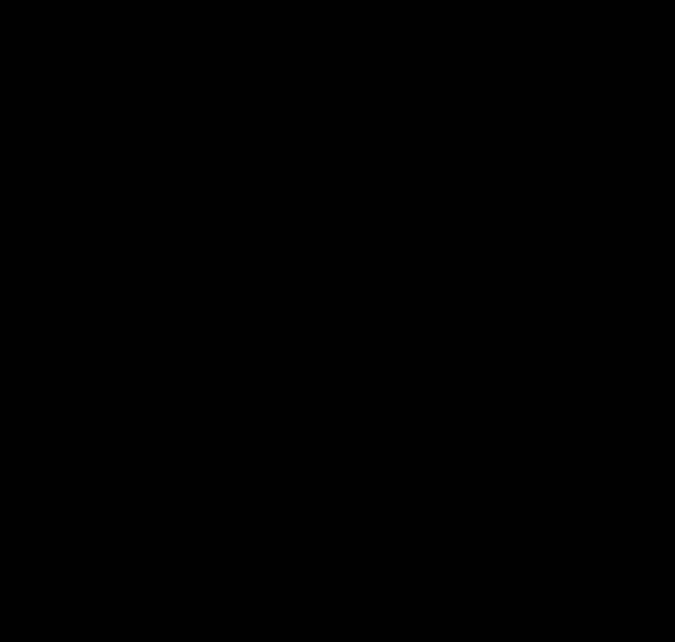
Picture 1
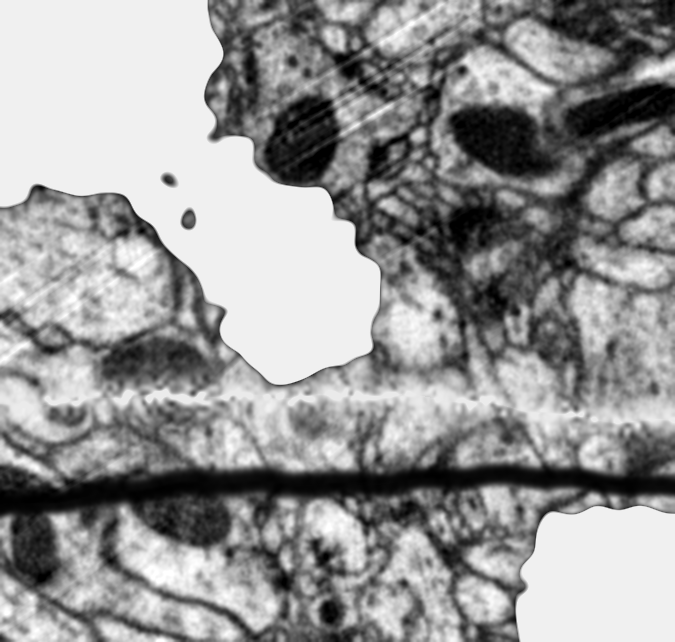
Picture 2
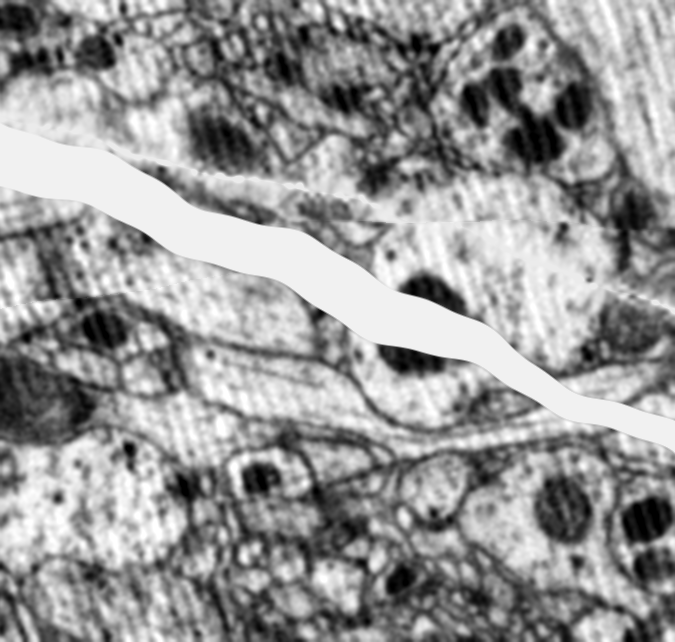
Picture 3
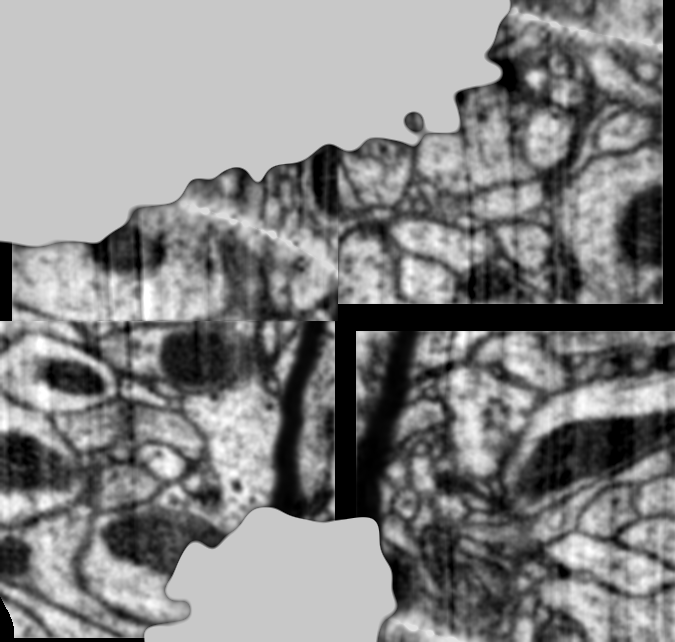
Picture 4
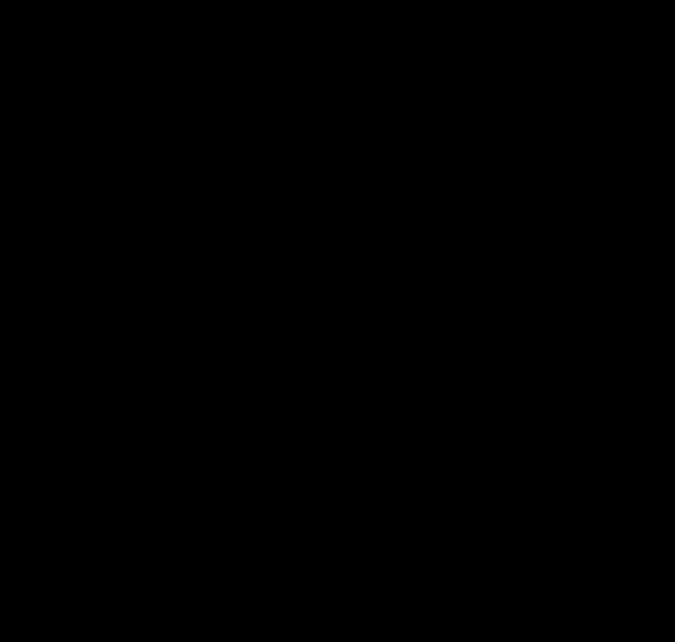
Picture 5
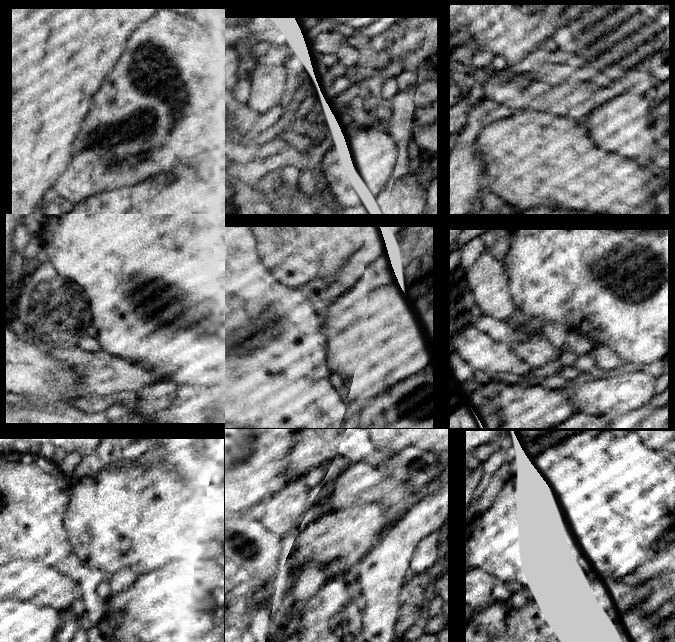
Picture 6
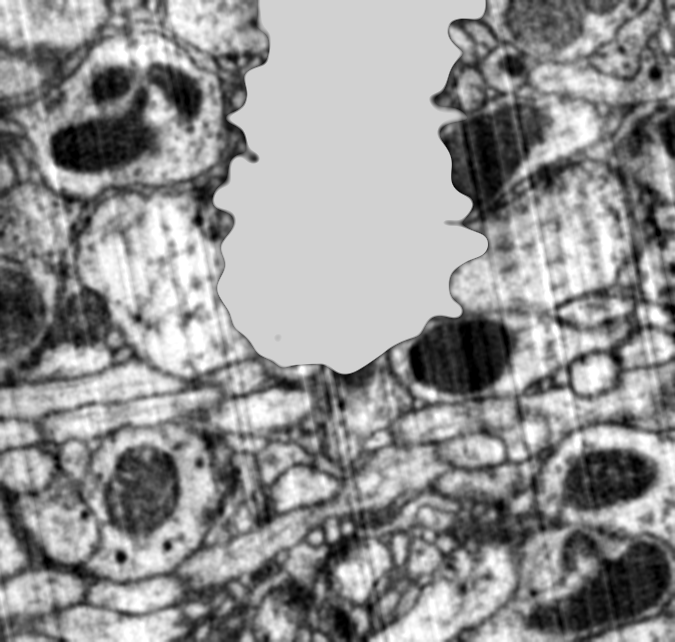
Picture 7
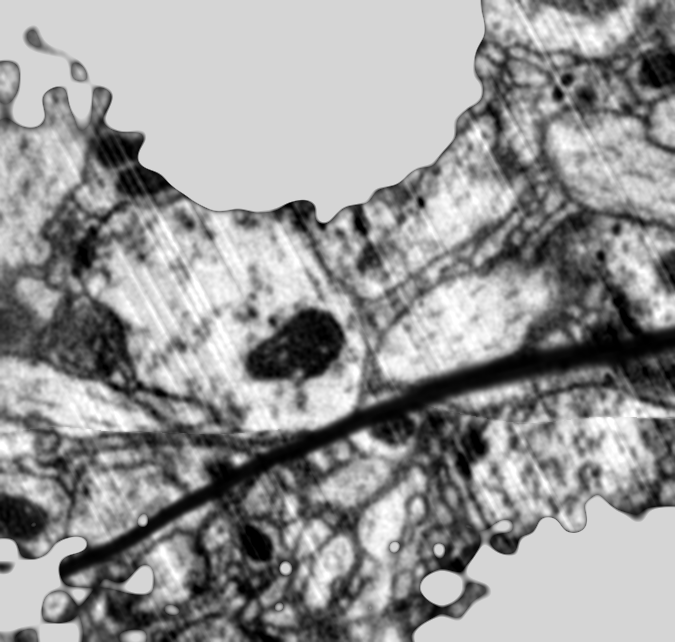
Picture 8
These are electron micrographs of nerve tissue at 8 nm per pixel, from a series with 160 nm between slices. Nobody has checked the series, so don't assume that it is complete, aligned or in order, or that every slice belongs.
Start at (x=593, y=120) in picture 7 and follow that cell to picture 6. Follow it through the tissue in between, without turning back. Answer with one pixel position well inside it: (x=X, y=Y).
(x=302, y=242)

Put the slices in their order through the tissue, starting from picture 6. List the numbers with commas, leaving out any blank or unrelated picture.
6, 8, 3, 7, 2, 4

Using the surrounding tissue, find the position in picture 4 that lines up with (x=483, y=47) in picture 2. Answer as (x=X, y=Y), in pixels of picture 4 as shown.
(x=492, y=362)

